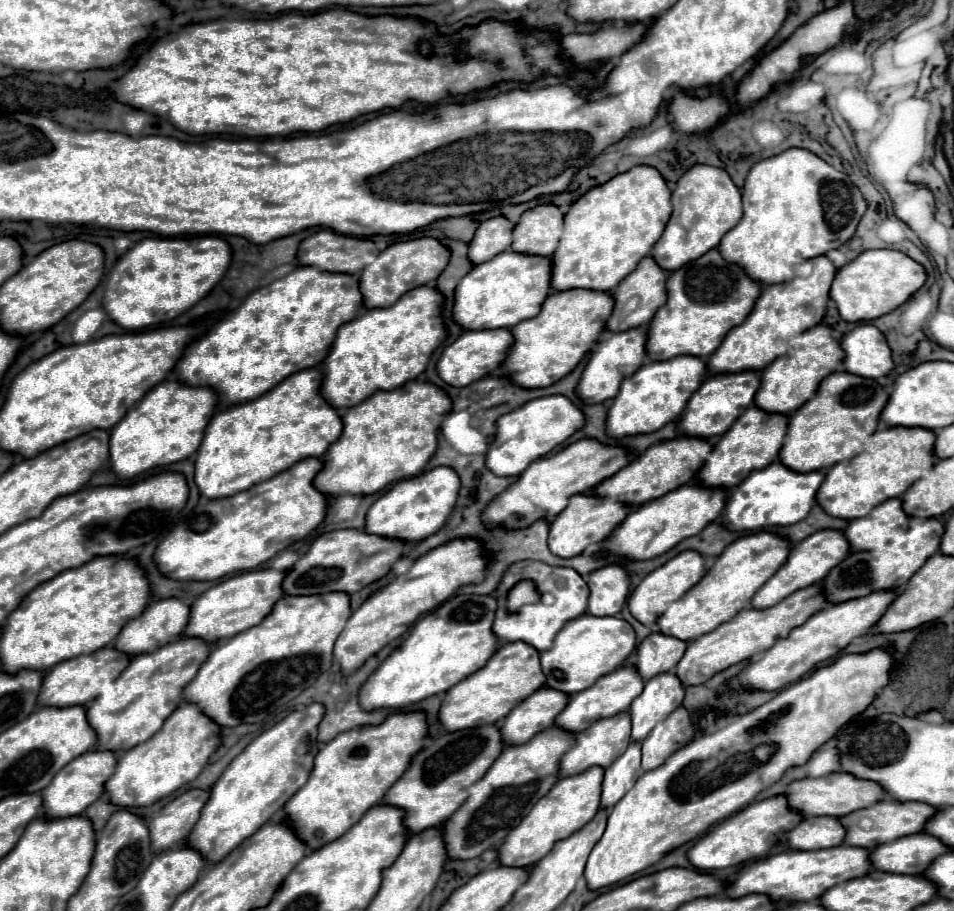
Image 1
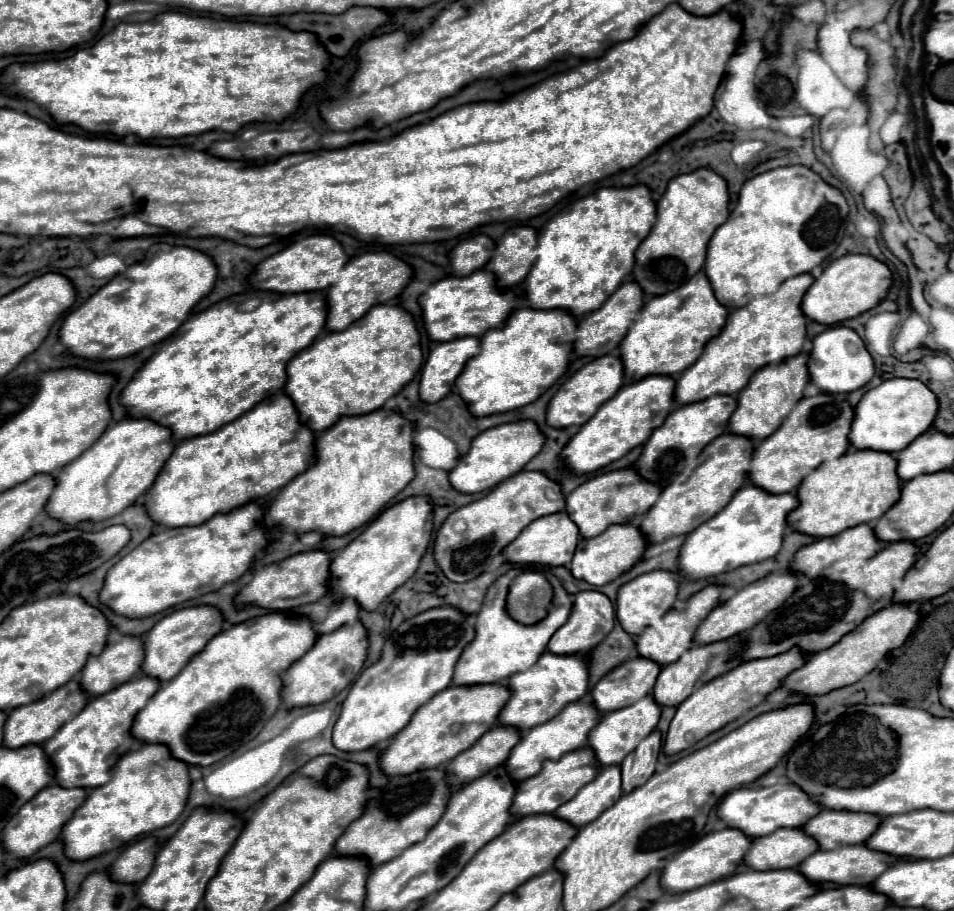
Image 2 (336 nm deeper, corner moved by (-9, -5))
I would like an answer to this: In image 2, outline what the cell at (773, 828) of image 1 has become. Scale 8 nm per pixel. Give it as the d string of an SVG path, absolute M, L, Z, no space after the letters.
M733 828L711 832L711 834L703 836L701 840L697 840L695 844L691 844L689 848L681 850L673 860L669 860L665 864L661 880L659 880L661 888L667 892L689 892L703 884L725 878L735 872L735 868L743 860L743 854L747 852L749 846L751 846L751 840L747 836L743 836L743 832L735 832Z

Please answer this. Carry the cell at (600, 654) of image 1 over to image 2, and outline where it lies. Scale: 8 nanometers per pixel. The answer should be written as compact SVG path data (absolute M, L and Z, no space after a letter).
M543 652L543 656L527 670L509 678L507 688L511 696L499 714L499 724L527 732L557 716L567 704L577 702L587 692L587 660L581 656L557 656Z

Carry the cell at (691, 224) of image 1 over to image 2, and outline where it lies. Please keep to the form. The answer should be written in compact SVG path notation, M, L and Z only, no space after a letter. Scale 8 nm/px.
M699 168L691 174L681 174L667 184L665 194L657 202L657 222L635 252L633 280L643 288L645 294L667 294L679 288L679 284L691 280L691 276L695 276L703 268L707 242L713 232L727 220L727 206L727 184L719 174L709 168Z

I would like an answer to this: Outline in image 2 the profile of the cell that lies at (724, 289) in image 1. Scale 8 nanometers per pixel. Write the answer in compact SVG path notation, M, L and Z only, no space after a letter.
M697 272L687 284L673 292L647 298L641 312L635 316L633 326L619 344L625 384L637 382L645 376L679 376L683 368L695 364L703 354L705 344L719 334L725 320L727 308L717 302L703 272Z

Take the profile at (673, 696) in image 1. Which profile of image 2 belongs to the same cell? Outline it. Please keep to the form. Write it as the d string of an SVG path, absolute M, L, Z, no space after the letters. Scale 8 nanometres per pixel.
M645 696L643 700L637 700L627 708L603 714L599 718L599 724L587 736L587 746L595 752L599 766L605 768L605 766L621 764L623 756L627 756L627 752L633 752L639 740L643 740L657 726L659 716L661 716L661 708L655 704L655 700L651 700L651 696Z

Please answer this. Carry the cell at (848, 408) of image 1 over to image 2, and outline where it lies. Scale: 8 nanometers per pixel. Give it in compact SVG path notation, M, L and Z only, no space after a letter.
M817 394L803 398L789 412L787 420L761 444L755 446L749 480L765 492L795 492L801 480L825 460L835 460L849 448L849 428L853 422L853 408L841 394Z

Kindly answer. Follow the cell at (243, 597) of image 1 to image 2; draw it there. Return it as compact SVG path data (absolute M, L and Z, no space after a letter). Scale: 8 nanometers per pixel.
M213 606L181 608L167 614L149 630L149 634L143 640L145 658L141 664L141 672L145 672L145 676L157 678L159 682L171 680L171 676L175 676L175 672L179 672L179 668L183 668L183 664L187 664L187 660L191 660L195 652L203 650L203 644L207 644L211 636L221 632L221 628L223 628L223 616Z

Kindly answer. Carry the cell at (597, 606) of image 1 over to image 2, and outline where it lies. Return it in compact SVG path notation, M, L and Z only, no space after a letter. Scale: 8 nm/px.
M595 590L579 592L579 594L575 594L571 616L555 632L555 636L551 636L551 640L547 644L547 650L551 654L559 654L559 656L587 654L587 652L591 652L613 630L613 624L615 624L615 608L613 608L611 600L605 594L595 592Z

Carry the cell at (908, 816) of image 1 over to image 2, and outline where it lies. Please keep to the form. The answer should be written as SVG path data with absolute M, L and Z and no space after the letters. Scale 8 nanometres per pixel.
M823 808L817 816L807 820L801 830L811 836L821 850L841 848L849 844L863 844L871 832L879 826L879 816L847 810Z

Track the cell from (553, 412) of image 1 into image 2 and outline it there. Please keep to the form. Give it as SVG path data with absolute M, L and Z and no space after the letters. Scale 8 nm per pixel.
M529 420L489 428L471 440L469 454L461 456L457 466L449 470L449 484L461 494L477 494L487 488L493 488L495 484L517 474L541 450L543 442L543 434L535 426L535 422Z

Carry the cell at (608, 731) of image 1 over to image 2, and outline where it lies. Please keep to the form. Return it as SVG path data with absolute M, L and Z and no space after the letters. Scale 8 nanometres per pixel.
M589 748L569 752L567 756L563 756L559 760L547 760L547 764L543 764L543 770L537 776L517 784L515 798L509 808L511 818L519 820L525 816L533 816L533 814L555 812L555 808L559 808L559 804L565 804L567 800L571 800L571 796L575 796L575 792L579 792L579 788L583 788L583 784L591 782L595 778L597 770L599 770L599 764L595 764L595 754Z

